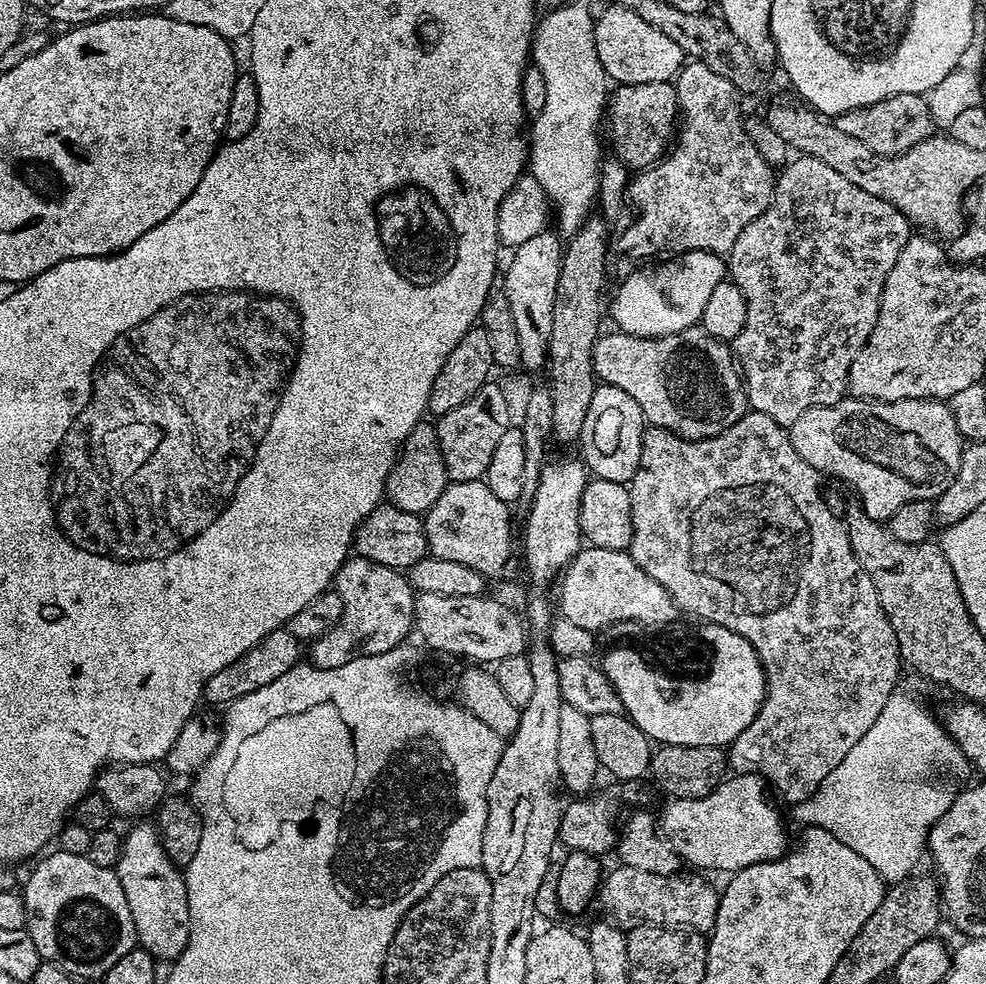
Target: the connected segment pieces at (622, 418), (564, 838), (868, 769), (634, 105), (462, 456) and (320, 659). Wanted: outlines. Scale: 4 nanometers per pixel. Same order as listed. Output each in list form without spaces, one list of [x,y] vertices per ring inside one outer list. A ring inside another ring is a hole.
[[[601,383],[594,398],[590,398],[590,410],[586,410],[586,422],[580,431],[578,449],[584,467],[595,479],[627,485],[638,470],[645,431],[646,421],[638,402],[634,402],[626,390]]]
[[[625,781],[620,787],[616,787],[620,789],[608,788],[605,792],[597,791],[587,798],[569,799],[569,804],[567,801],[560,810],[559,843],[565,844],[568,852],[588,852],[597,858],[603,857],[603,852],[611,853],[618,839],[620,800],[624,804],[629,804],[627,807],[632,810],[643,809],[652,800],[653,789],[648,789],[643,784],[639,781]]]
[[[903,690],[893,692],[874,726],[870,726],[850,749],[850,754],[826,774],[826,782],[818,786],[810,798],[791,809],[793,818],[801,820],[801,825],[827,828],[838,842],[850,846],[854,854],[862,854],[889,885],[913,875],[915,868],[912,867],[919,862],[920,855],[925,855],[928,831],[950,810],[970,773],[965,756],[935,756],[936,748],[944,744],[943,735],[924,732],[920,736],[924,749],[908,752],[912,740],[904,732],[915,730],[912,720],[924,720],[927,716],[918,697]],[[907,836],[916,840],[904,840]]]
[[[663,80],[645,84],[619,85],[607,101],[606,124],[607,120],[608,128],[612,131],[615,159],[632,170],[651,168],[664,159],[678,128],[675,83]]]
[[[495,382],[484,384],[470,399],[462,402],[462,406],[454,406],[454,410],[439,417],[434,427],[449,481],[466,482],[487,477],[490,458],[494,458],[494,449],[509,426],[508,400]]]
[[[353,555],[336,571],[334,591],[342,598],[342,618],[326,634],[311,641],[311,663],[317,669],[346,666],[359,656],[377,656],[401,647],[414,628],[416,597],[403,571]]]

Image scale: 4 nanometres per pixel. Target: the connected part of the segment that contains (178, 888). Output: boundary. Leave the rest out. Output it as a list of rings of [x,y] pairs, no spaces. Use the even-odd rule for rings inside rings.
[[[136,822],[132,829],[123,833],[121,856],[114,867],[118,882],[122,882],[122,891],[126,893],[126,902],[130,902],[130,914],[134,918],[136,939],[139,947],[144,948],[157,961],[171,962],[176,960],[186,950],[190,938],[190,910],[188,909],[188,895],[186,882],[181,869],[166,854],[160,841],[160,833],[151,823]]]

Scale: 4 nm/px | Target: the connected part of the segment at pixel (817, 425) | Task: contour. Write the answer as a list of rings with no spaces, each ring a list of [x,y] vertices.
[[[845,398],[830,406],[806,410],[806,414],[802,414],[802,418],[798,418],[798,422],[790,426],[792,445],[794,450],[798,450],[798,454],[802,454],[802,458],[810,462],[810,466],[814,466],[821,474],[828,475],[829,472],[830,475],[845,480],[857,492],[853,493],[858,497],[866,515],[887,522],[899,508],[916,500],[916,442],[918,440],[928,446],[928,456],[930,456],[922,464],[932,462],[934,466],[938,454],[942,466],[940,472],[944,474],[950,468],[954,470],[954,466],[959,466],[962,462],[966,440],[960,437],[960,424],[956,421],[955,414],[947,408],[948,406],[942,400],[886,402]]]

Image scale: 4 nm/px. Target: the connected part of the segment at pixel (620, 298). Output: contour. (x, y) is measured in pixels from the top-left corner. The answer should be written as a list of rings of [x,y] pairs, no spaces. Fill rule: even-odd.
[[[694,250],[673,255],[665,264],[632,272],[610,296],[612,320],[619,331],[631,336],[665,336],[678,330],[697,327],[704,319],[706,301],[718,282],[726,278],[723,255]]]

